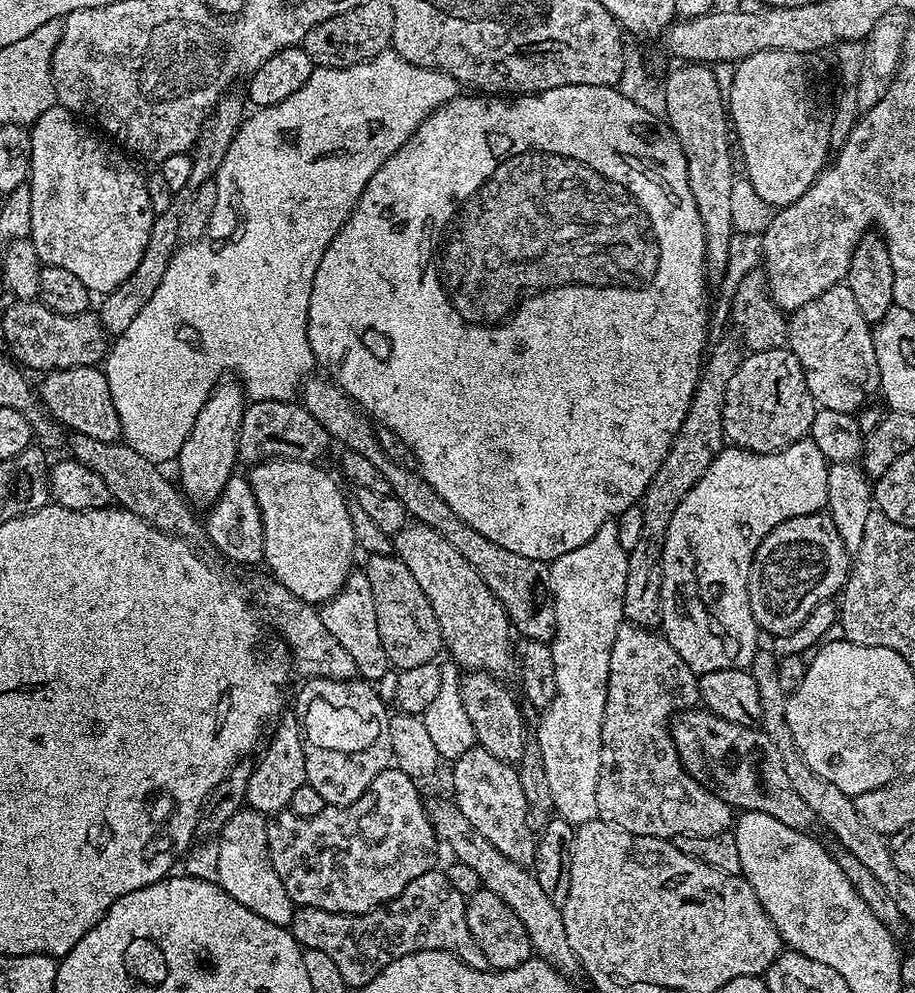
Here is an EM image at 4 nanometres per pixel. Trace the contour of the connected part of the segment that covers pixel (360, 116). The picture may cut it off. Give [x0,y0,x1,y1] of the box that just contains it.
[102,50,458,465]

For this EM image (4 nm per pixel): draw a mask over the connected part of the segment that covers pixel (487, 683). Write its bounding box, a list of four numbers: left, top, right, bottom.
[460,672,526,764]

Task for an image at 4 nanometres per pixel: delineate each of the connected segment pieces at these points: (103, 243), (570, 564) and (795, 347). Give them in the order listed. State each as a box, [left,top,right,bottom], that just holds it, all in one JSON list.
[[30,106,154,294],[534,520,628,826],[787,283,880,414]]

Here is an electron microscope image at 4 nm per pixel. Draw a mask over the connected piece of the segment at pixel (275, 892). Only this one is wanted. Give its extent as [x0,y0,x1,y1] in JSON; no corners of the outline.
[216,806,294,928]

